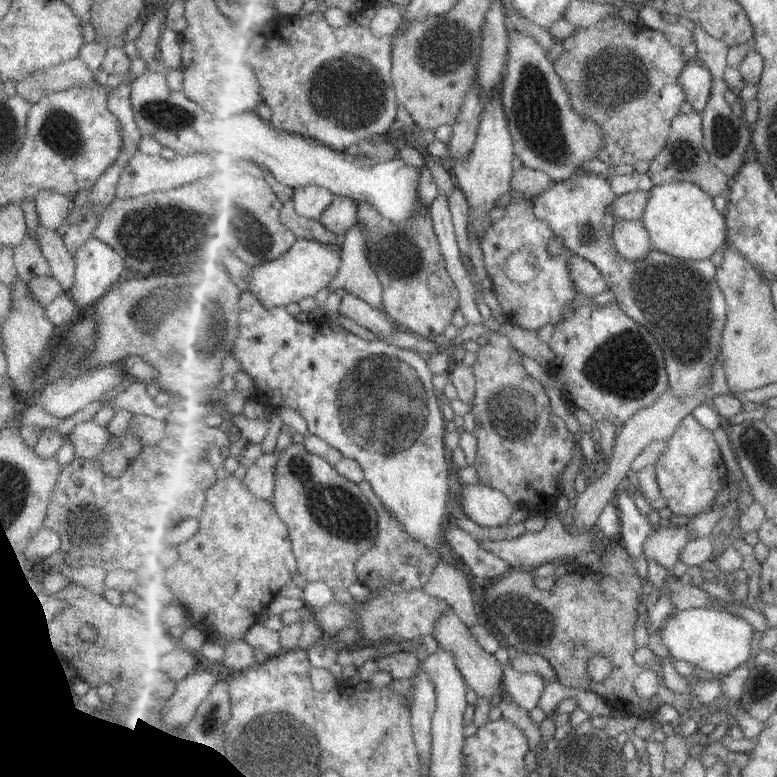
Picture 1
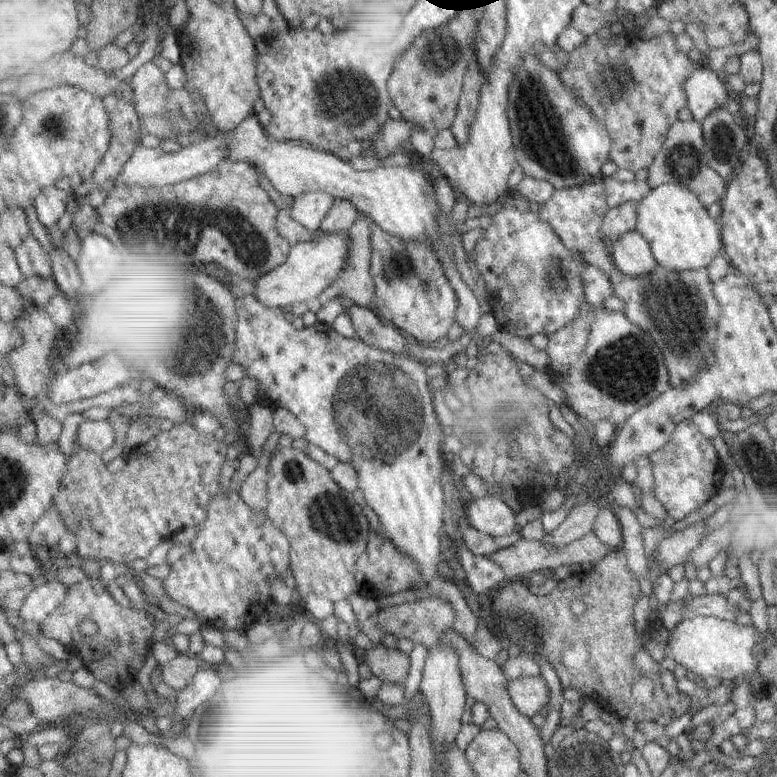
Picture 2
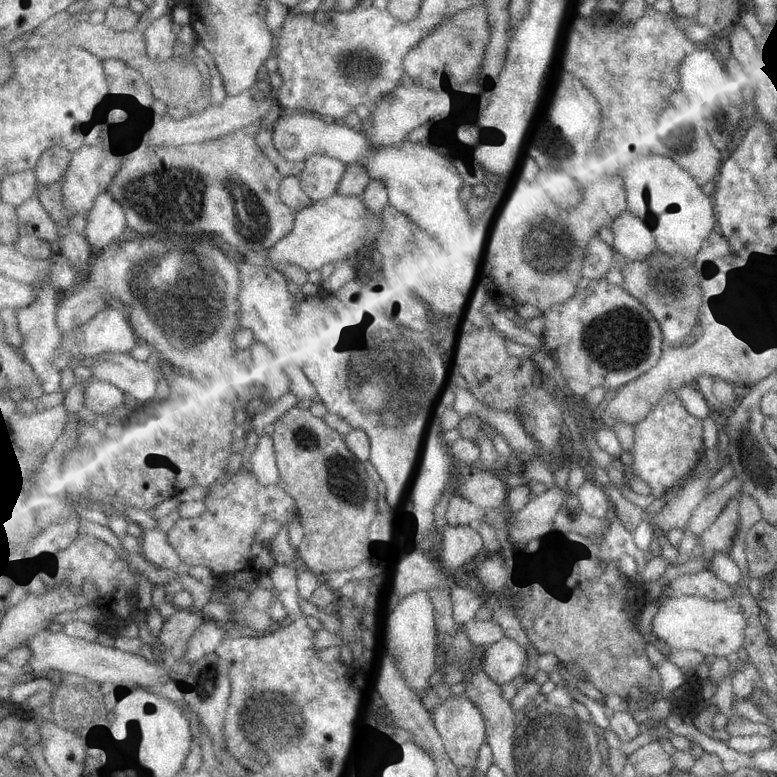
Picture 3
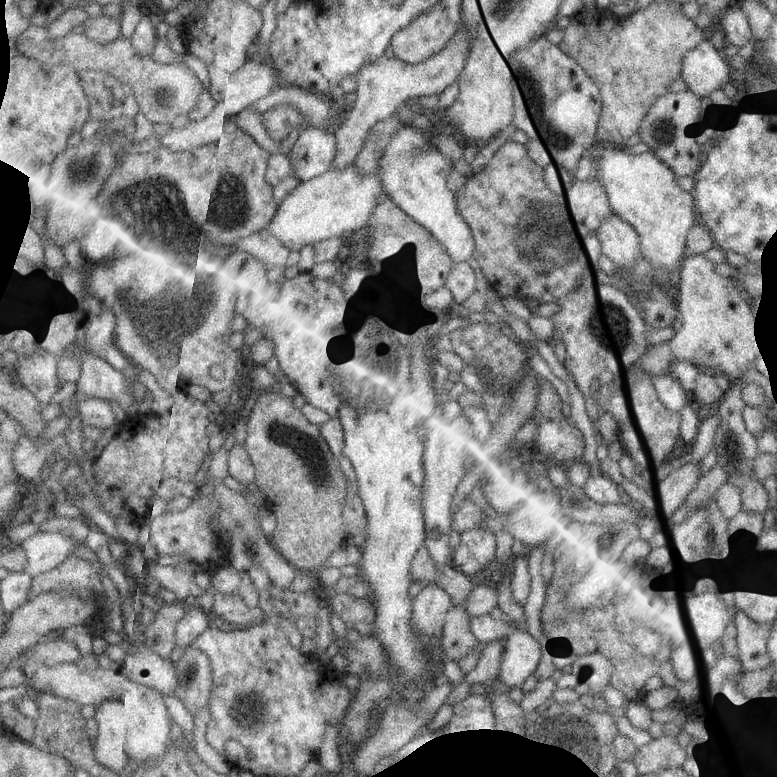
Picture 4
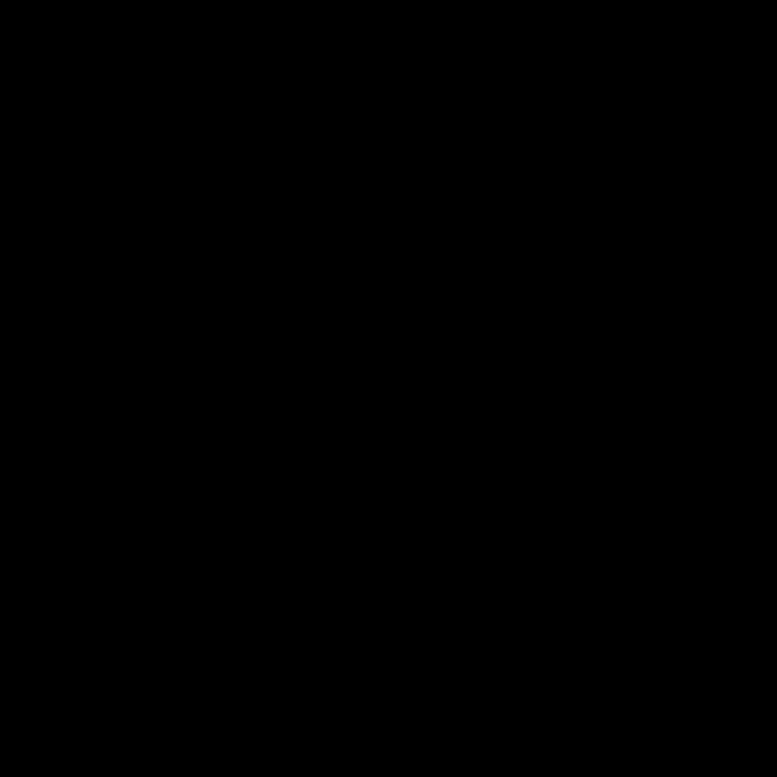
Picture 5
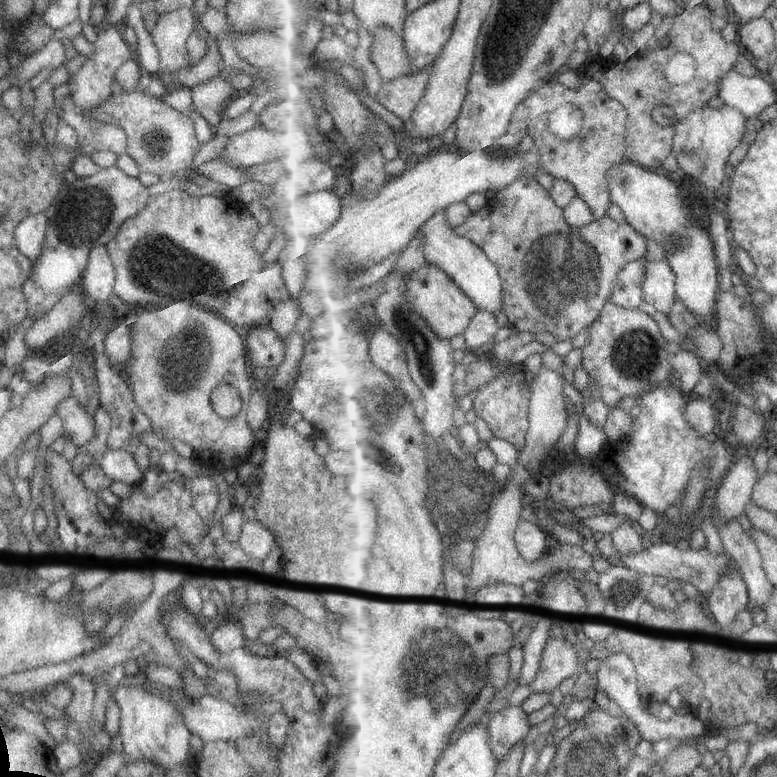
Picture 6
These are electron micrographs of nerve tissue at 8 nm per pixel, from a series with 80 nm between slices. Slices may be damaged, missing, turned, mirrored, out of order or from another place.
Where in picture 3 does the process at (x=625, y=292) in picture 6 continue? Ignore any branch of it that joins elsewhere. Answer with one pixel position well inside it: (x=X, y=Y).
(x=601, y=258)

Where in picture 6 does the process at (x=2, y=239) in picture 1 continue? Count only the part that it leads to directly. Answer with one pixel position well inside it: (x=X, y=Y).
(x=9, y=268)

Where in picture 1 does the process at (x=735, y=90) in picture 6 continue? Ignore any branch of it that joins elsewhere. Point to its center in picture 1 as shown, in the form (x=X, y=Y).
(x=698, y=81)

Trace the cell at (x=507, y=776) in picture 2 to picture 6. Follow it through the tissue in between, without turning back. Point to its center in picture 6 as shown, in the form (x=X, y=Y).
(x=507, y=728)

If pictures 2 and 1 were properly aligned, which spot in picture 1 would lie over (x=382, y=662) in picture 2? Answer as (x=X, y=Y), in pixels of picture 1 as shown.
(x=383, y=656)

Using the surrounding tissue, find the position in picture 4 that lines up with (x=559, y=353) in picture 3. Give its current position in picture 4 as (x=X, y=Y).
(x=561, y=342)

